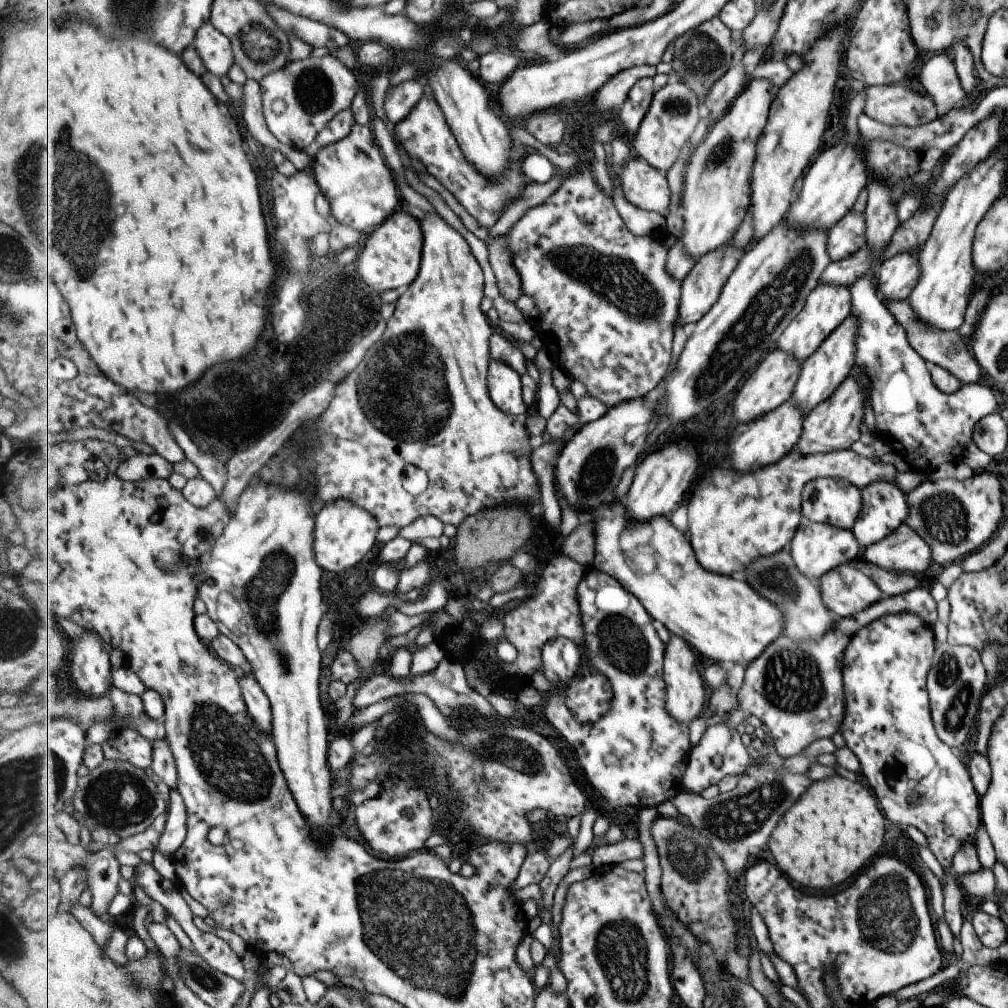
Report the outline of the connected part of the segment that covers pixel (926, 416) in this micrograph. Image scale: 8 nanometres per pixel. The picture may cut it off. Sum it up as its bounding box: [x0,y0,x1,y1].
[849,269,996,474]

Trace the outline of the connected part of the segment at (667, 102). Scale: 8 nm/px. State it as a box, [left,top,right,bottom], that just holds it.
[633,81,705,172]

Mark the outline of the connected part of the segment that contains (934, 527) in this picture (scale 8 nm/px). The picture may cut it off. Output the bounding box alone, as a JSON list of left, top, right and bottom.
[904,470,1006,566]

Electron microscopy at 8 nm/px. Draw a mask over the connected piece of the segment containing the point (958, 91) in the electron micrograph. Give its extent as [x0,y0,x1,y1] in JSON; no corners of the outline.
[916,52,967,117]

